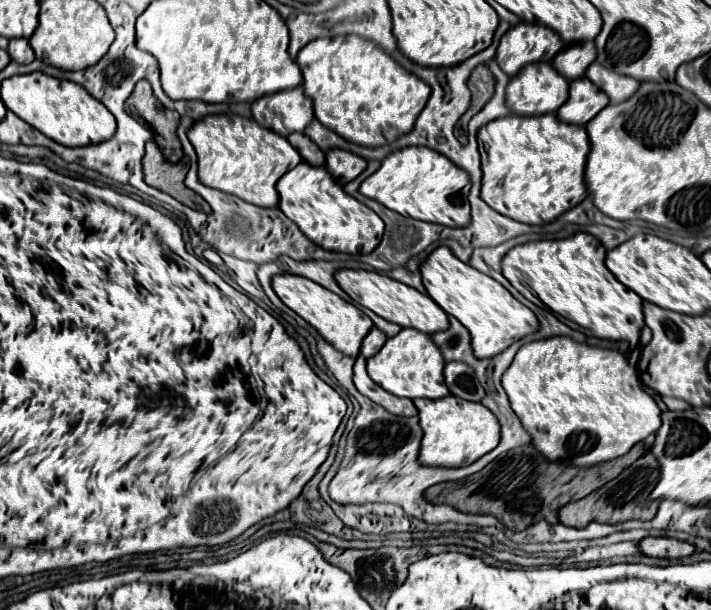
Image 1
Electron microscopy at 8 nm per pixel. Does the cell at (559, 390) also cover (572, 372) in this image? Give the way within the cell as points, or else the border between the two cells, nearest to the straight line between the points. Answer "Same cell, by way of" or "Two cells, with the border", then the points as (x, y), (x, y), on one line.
Same cell, by way of (566, 381)

